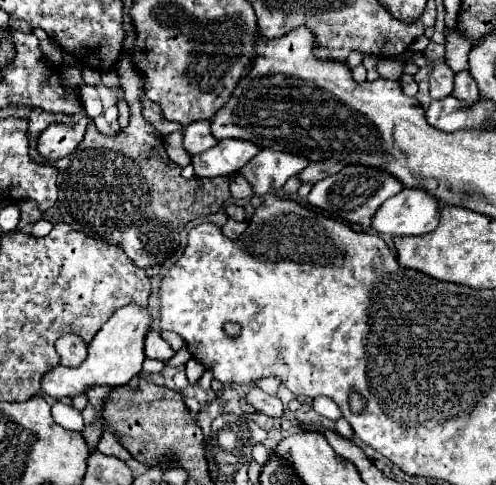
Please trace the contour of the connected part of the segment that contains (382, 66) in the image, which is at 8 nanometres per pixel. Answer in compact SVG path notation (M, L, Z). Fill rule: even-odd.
M380 59L378 65L376 65L380 77L386 79L400 79L400 63L394 63L392 59Z

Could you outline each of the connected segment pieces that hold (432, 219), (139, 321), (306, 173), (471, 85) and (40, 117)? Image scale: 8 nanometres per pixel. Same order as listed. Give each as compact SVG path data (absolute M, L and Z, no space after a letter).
M402 189L374 213L372 229L388 235L424 235L436 229L440 221L438 207L438 201L424 191Z
M126 305L124 309L118 309L108 323L102 325L102 329L94 335L94 339L88 343L88 355L78 367L64 367L56 365L52 371L48 371L42 379L42 391L50 395L52 399L64 399L74 397L80 393L86 393L88 389L96 385L112 385L120 387L132 381L142 371L144 361L144 337L150 331L150 313L144 307L138 305Z
M318 161L318 163L310 163L308 167L304 167L300 173L298 173L298 179L300 183L318 183L320 179L328 177L328 175L334 175L338 173L340 169L344 167L344 163L340 161Z
M458 71L458 73L454 75L454 91L452 91L452 95L460 97L460 99L466 101L466 103L472 103L472 101L478 99L480 93L478 93L476 81L472 81L470 71Z
M38 107L32 109L30 119L28 119L28 123L30 123L30 127L28 127L28 139L30 139L30 149L32 149L32 155L30 155L30 157L36 157L38 163L40 163L40 155L34 155L34 143L36 143L38 135L44 131L44 127L48 125L50 119L52 119L52 117L46 115L46 111L42 111L42 109L38 109Z

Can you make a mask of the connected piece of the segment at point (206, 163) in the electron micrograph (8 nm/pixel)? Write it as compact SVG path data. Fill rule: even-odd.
M220 141L212 149L194 155L192 165L198 177L220 177L238 173L260 149L250 141Z

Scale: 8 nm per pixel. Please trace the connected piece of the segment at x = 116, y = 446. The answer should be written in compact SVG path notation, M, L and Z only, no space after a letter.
M104 431L104 435L102 435L102 439L98 441L98 447L96 447L100 453L104 453L104 455L114 455L114 457L118 457L118 459L122 459L122 461L128 461L128 459L132 459L132 455L130 455L130 451L126 449L126 447L122 447L122 443L110 433L110 431Z

